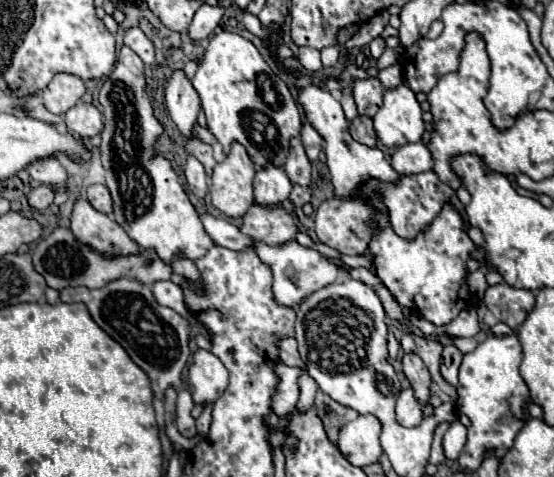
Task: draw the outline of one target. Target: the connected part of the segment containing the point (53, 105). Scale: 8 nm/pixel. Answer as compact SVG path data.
M56 74L52 82L42 90L44 106L54 114L64 114L72 108L82 96L86 88L84 82L74 74Z

